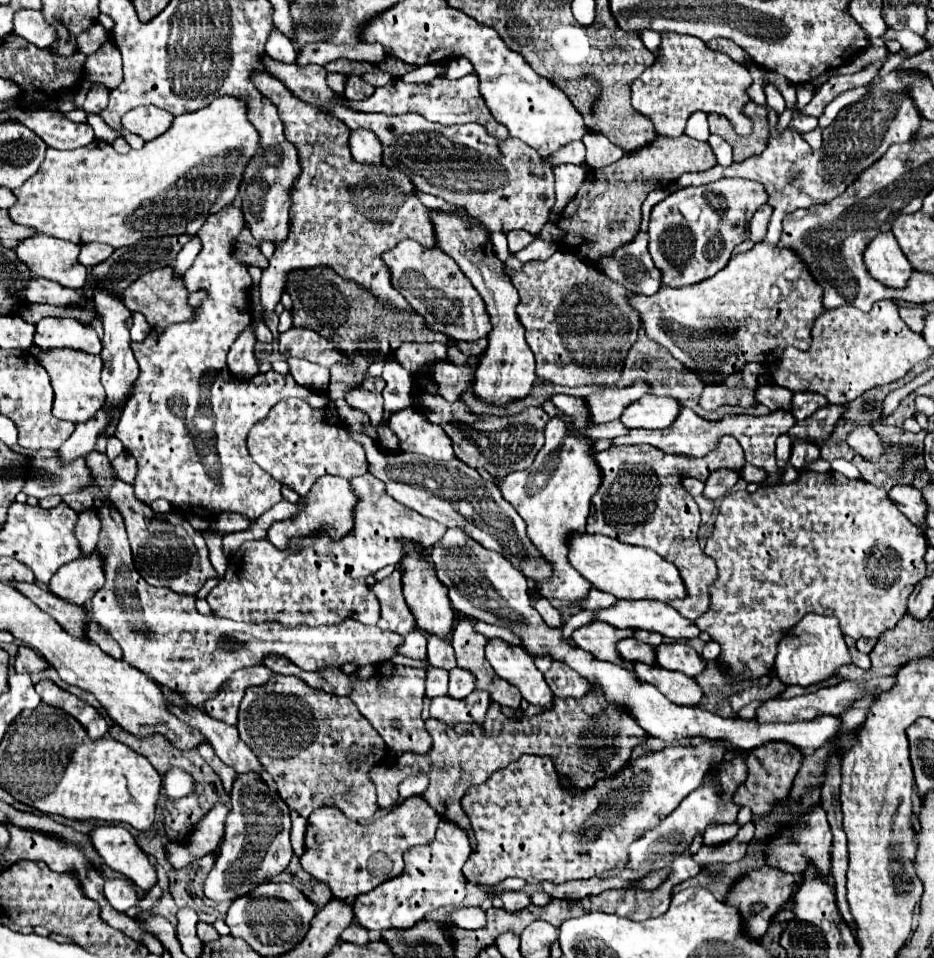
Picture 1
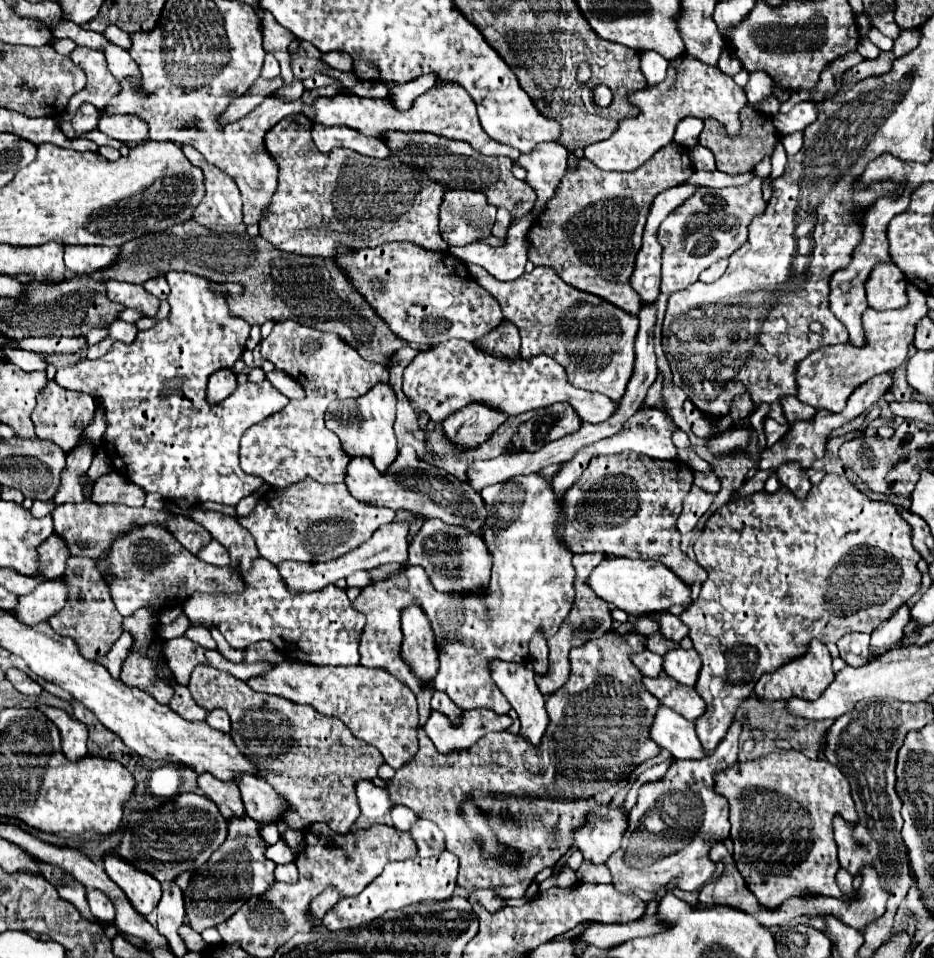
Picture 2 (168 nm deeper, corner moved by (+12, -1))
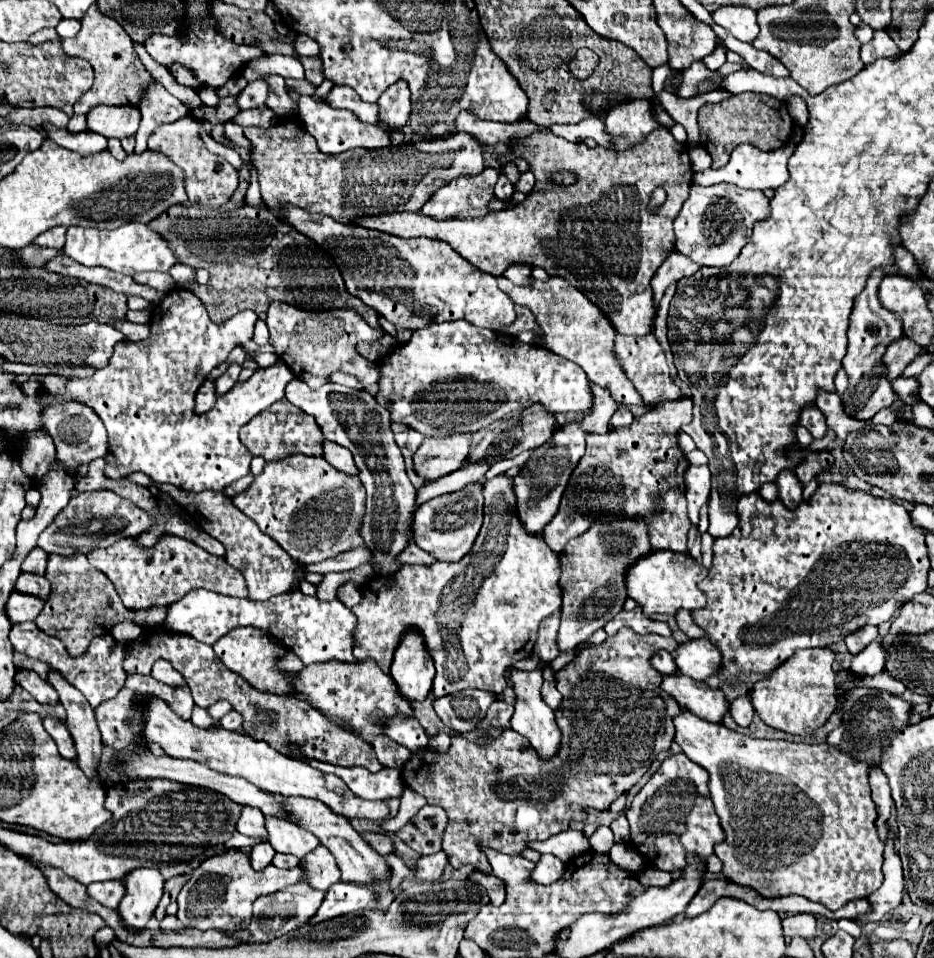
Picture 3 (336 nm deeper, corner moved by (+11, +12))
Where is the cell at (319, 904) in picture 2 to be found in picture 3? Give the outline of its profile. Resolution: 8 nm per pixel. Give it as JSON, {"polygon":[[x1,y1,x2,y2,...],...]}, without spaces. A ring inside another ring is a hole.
{"polygon":[[317,846,313,850,313,854,307,854,307,858,301,858,299,866,303,870,307,870,309,884,313,888,317,888,317,890,327,892,329,886,333,886,335,882,341,880,341,874,339,874,339,868,335,864,335,858,325,846]]}

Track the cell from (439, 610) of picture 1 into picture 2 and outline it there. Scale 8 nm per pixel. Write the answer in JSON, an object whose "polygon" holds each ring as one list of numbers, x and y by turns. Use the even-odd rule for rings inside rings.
{"polygon":[[416,605,402,611,402,659,410,671,428,685,438,673,438,651,428,617]]}

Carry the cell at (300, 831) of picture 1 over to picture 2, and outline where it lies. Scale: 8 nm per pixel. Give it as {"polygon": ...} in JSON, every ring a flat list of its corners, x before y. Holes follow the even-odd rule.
{"polygon":[[278,841,276,845,268,847,264,855,266,855,266,859,270,859,274,863,290,863,292,861,292,851,290,851,290,847,286,847,284,841]]}

